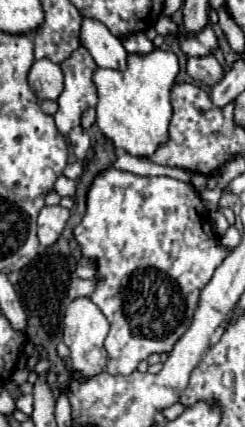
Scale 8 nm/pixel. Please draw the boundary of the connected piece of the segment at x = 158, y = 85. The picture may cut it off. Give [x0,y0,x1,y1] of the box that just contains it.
[94,49,178,157]

